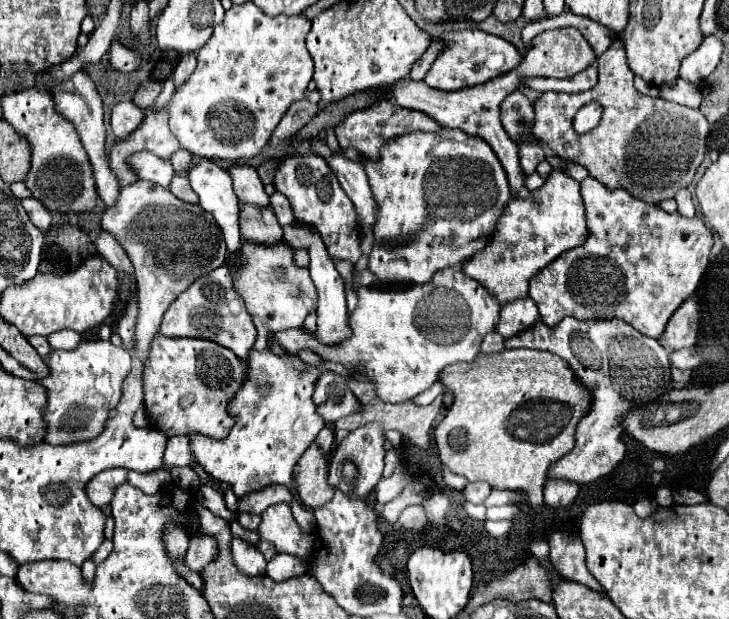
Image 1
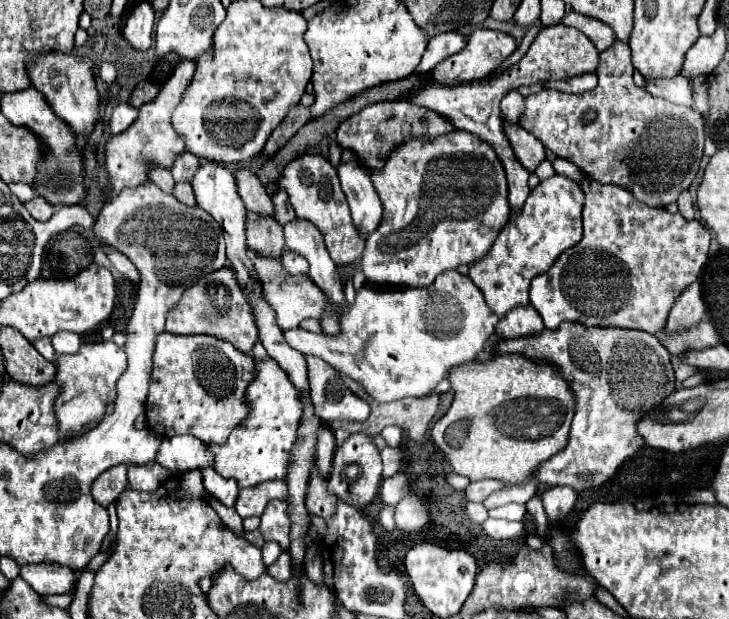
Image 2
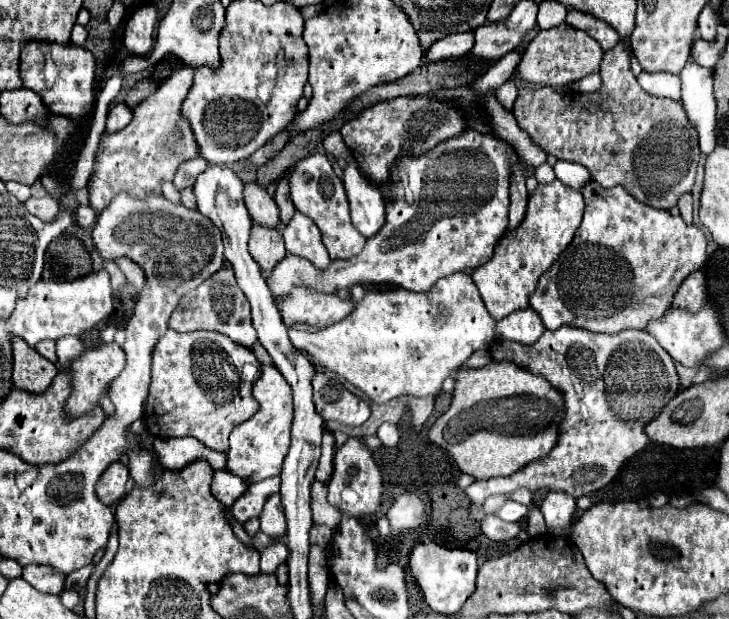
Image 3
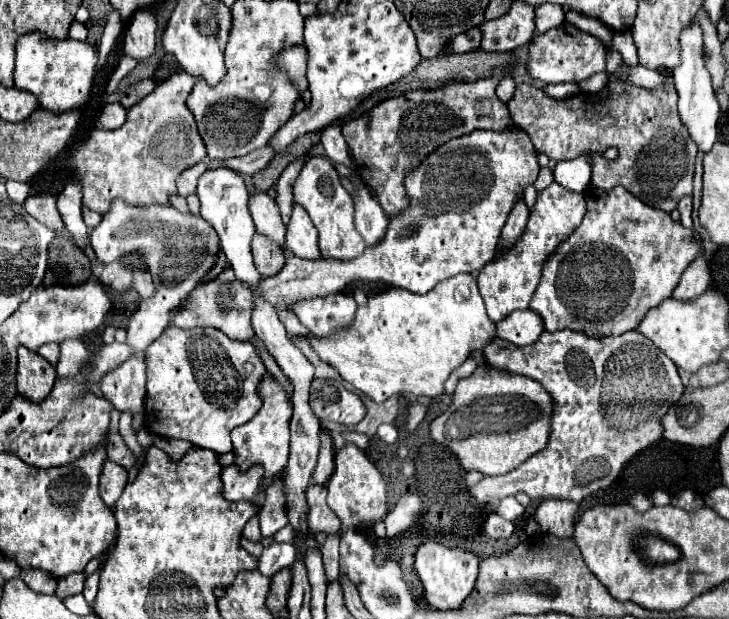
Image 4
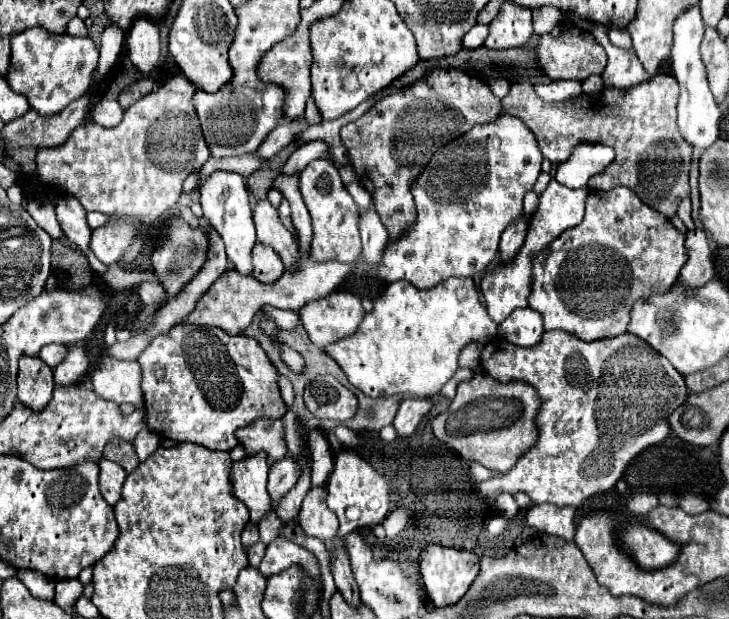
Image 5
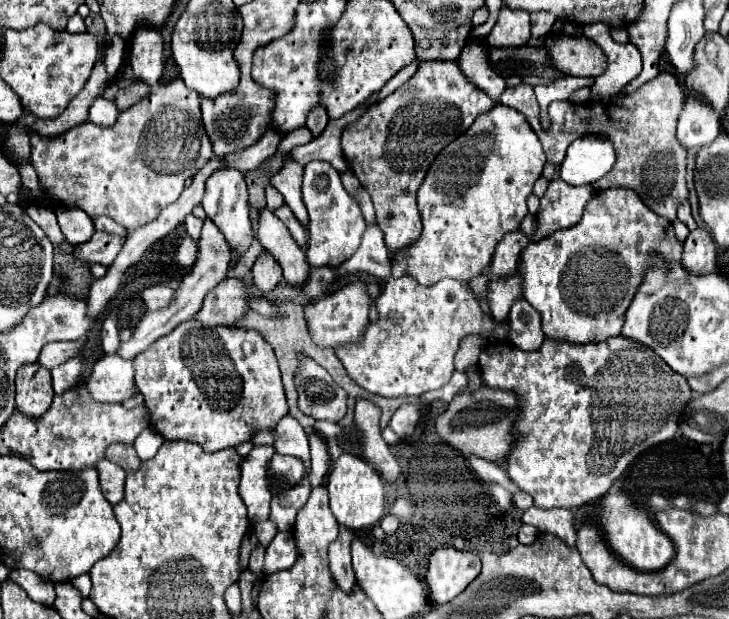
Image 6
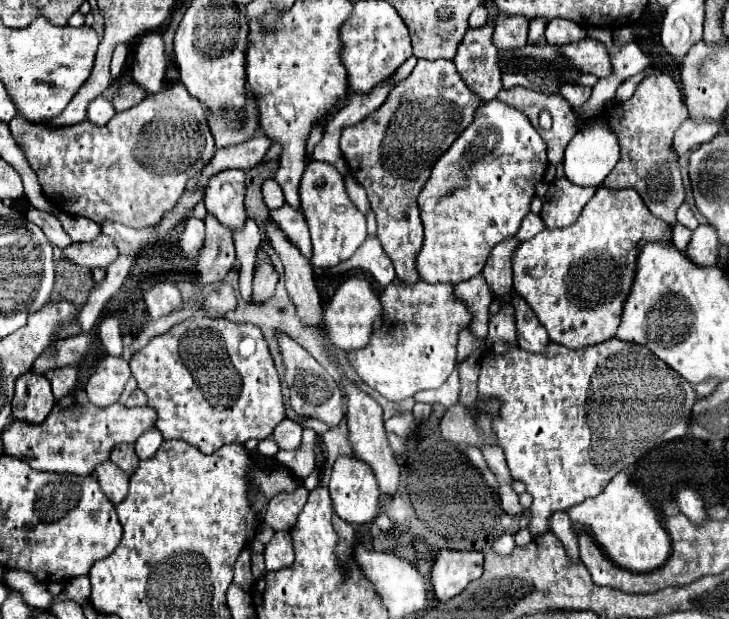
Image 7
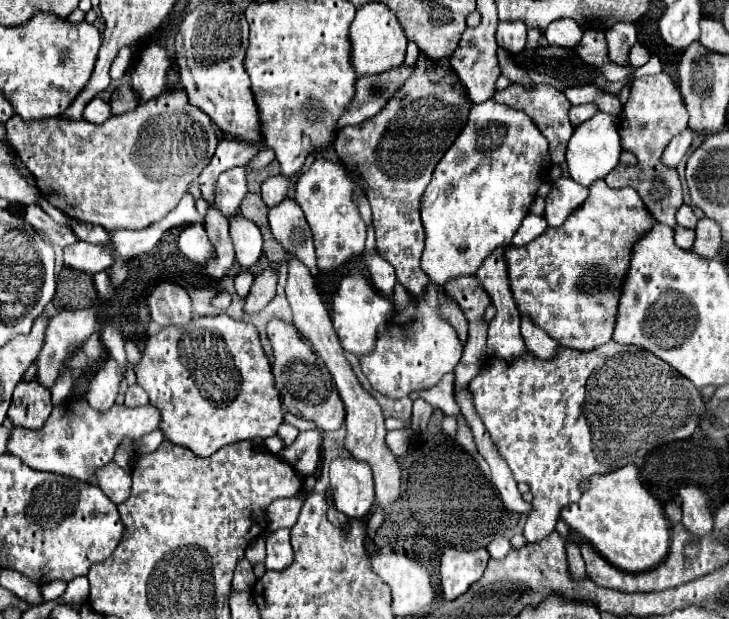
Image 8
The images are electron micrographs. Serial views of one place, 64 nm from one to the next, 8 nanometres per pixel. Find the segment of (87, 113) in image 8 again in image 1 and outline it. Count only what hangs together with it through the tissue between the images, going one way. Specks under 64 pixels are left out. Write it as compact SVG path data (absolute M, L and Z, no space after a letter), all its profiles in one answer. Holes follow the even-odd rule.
M120 102L112 110L112 130L116 138L126 138L134 132L144 118L144 110L136 108L132 102Z

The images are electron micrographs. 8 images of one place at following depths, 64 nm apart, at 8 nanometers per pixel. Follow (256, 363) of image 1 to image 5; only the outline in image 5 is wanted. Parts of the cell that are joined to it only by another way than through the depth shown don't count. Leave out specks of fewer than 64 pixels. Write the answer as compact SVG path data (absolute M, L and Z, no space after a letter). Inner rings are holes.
M258 420L258 422L254 422L246 428L240 428L236 436L244 444L246 454L266 452L268 454L268 464L286 456L282 420L276 420L276 422Z

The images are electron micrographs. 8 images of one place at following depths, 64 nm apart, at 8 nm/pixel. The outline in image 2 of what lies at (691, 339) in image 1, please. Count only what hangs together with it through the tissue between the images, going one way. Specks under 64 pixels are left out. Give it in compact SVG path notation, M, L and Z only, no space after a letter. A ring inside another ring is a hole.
M692 282L688 288L684 288L684 292L676 298L666 328L668 330L676 330L682 326L692 326L696 322L700 322L700 318L704 316L706 306L702 300L702 290L700 290L700 282Z

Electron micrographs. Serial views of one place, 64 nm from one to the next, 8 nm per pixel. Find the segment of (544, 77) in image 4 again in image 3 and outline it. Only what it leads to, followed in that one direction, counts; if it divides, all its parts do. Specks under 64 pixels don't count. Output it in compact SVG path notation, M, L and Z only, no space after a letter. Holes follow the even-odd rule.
M560 24L550 30L540 30L534 36L534 40L528 44L528 48L518 64L518 72L520 72L520 78L524 78L532 84L568 86L588 74L600 72L602 56L604 56L604 50L592 36L588 36L586 32L582 32L574 26Z

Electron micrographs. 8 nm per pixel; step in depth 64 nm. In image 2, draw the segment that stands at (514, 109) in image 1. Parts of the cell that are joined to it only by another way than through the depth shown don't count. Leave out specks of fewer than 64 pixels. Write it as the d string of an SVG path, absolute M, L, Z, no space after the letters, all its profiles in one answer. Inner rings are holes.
M518 90L508 92L502 102L500 102L500 110L504 114L504 118L508 118L508 122L518 122L520 114L524 112L524 96Z

